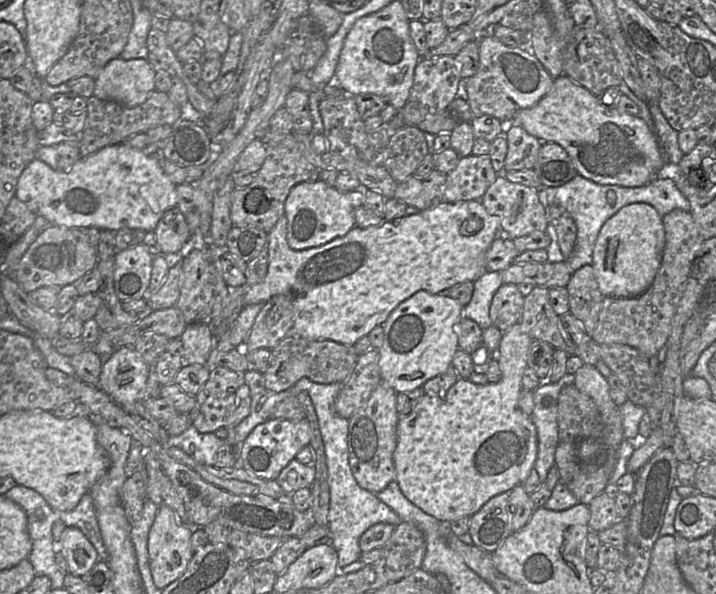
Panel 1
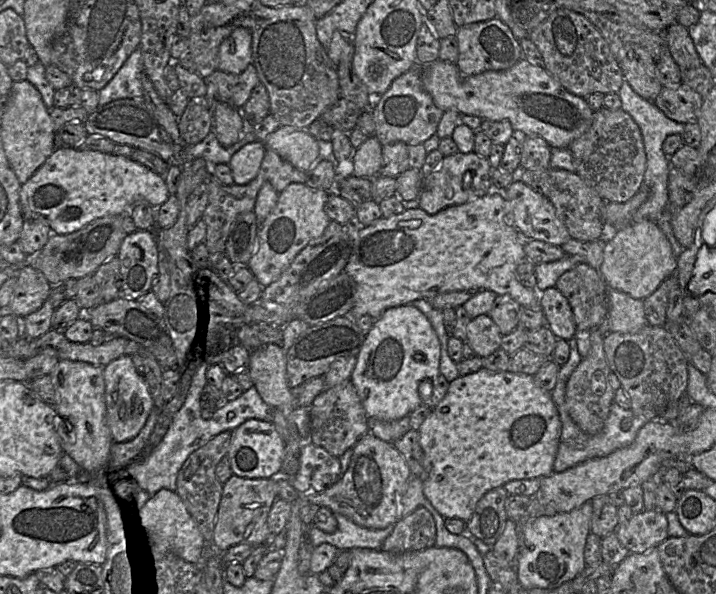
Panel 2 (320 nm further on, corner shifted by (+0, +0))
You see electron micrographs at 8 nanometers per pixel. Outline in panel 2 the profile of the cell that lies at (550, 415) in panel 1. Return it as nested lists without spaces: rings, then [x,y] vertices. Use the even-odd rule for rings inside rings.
[[[575,337],[566,341],[568,341],[570,347],[569,358],[566,363],[560,367],[557,375],[556,385],[551,391],[551,396],[557,407],[559,419],[561,422],[561,435],[557,454],[553,464],[553,472],[563,472],[584,461],[593,458],[604,457],[617,449],[629,446],[636,438],[639,429],[648,422],[643,417],[634,415],[630,409],[623,409],[617,403],[612,402],[610,405],[608,417],[602,430],[595,435],[589,435],[583,432],[571,419],[564,399],[567,380],[581,361],[581,356],[578,352]]]

